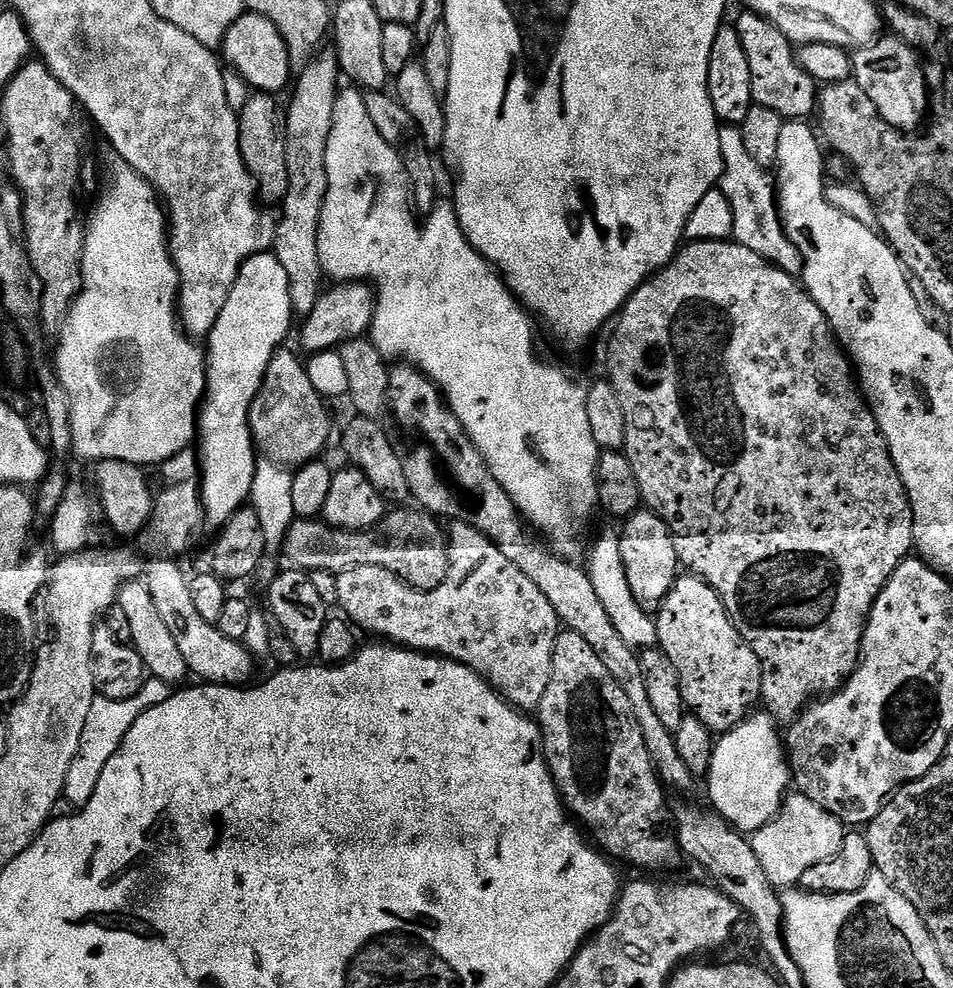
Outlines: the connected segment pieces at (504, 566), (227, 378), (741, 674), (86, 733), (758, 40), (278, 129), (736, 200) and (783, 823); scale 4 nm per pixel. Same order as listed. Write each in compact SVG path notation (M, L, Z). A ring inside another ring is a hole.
M456 522L451 527L447 529L450 566L446 578L434 590L423 592L421 588L411 588L405 580L398 579L394 573L384 570L382 566L358 566L336 576L339 611L351 620L357 629L365 628L372 635L369 637L379 638L381 641L395 644L401 648L411 648L414 652L427 652L434 656L442 656L474 670L492 687L494 692L507 700L513 708L519 708L525 714L535 713L540 707L542 697L546 694L546 686L550 686L550 674L554 666L554 642L560 637L562 631L558 614L554 614L554 606L550 606L546 594L542 594L542 590L538 590L538 586L534 586L534 582L530 582L530 578L526 578L526 574L522 574L522 570L518 570L518 566L514 566L514 562L510 562L510 558L506 558L506 554L502 554L502 550L498 550L498 546L489 536L481 534L472 524Z
M271 251L252 255L239 268L238 278L230 292L218 322L206 337L206 386L203 401L198 411L198 455L200 502L204 505L207 527L219 530L239 508L249 503L254 486L254 470L258 459L256 441L252 438L252 427L248 419L254 398L264 381L266 370L276 353L281 351L284 339L292 328L294 313L289 294L289 278L275 253Z
M677 575L676 585L660 604L654 619L658 626L658 646L668 655L670 662L674 662L674 670L678 670L685 709L695 719L703 722L713 734L730 732L747 720L753 709L761 703L762 670L754 650L750 650L742 634L738 634L734 622L728 617L722 598L718 598L716 591L705 580L694 575Z
M148 678L145 679L142 690L138 690L138 694L130 698L115 700L97 694L94 702L90 702L86 727L82 729L82 738L78 742L78 754L74 754L74 762L70 762L70 770L66 770L63 799L69 800L73 804L71 806L73 809L84 808L86 802L94 798L94 790L98 790L98 778L102 778L102 770L106 770L106 762L110 762L110 758L118 754L120 744L126 738L126 734L130 734L130 726L134 726L134 722L138 722L138 718L142 718L146 710L154 706L162 706L162 702L172 697L173 691L173 685Z
M747 10L741 11L741 13L741 16L734 21L734 27L738 38L742 40L742 50L746 52L746 62L750 64L750 86L752 87L753 101L761 108L774 110L788 122L800 122L811 117L816 110L818 85L814 78L810 78L810 74L806 74L798 66L792 41L787 40L782 34L782 30L775 28L769 20L762 18L758 13Z
M256 92L245 102L239 105L238 119L240 121L240 149L242 150L242 162L250 174L253 183L256 184L257 197L265 205L279 205L283 201L288 189L288 175L286 174L286 122L284 121L286 112L279 104L275 95L266 92Z
M721 127L720 142L724 169L718 187L726 194L726 202L730 202L730 210L734 212L732 235L735 243L746 246L746 250L754 250L754 254L770 261L775 268L781 268L786 274L799 277L802 272L800 257L780 227L778 208L774 203L774 180L769 169L758 166L758 162L750 158L739 127Z
M796 790L785 796L776 817L762 826L762 830L751 833L750 839L754 854L758 854L758 862L762 862L762 870L766 870L766 878L770 878L772 887L788 890L799 885L802 874L806 874L810 866L834 858L834 854L842 850L845 835L846 826L842 821Z

